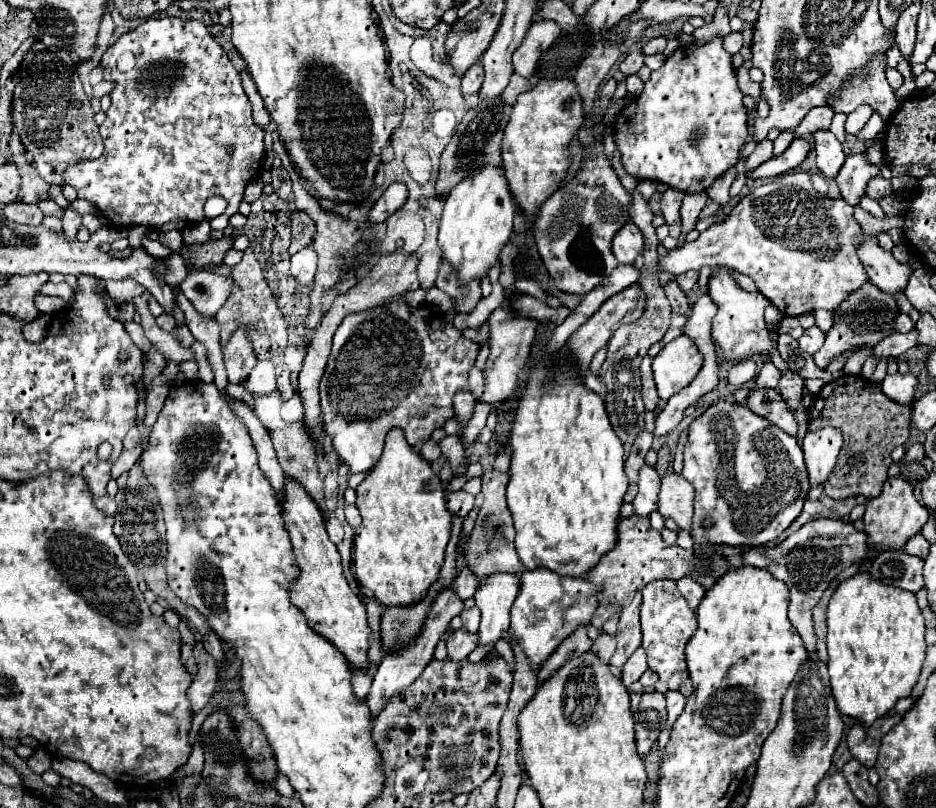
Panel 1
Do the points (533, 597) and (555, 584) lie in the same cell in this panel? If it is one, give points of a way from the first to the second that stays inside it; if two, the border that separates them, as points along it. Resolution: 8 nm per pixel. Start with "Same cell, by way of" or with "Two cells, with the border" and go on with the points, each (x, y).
Same cell, by way of (547, 597)

